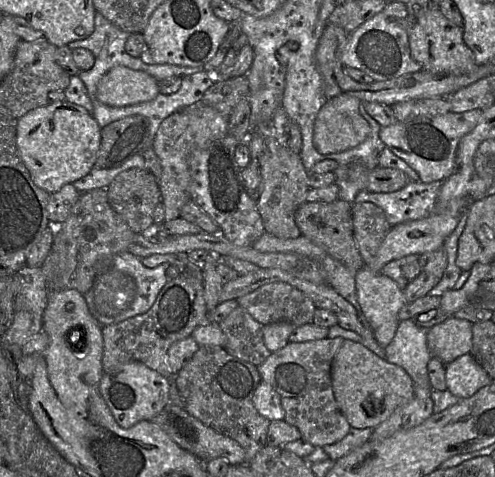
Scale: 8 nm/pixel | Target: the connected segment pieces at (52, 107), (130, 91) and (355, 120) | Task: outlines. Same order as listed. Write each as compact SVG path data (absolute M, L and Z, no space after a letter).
M55 101L29 111L18 119L17 148L34 184L49 194L66 184L73 184L86 176L94 167L101 142L101 127L96 119L80 105Z
M125 66L111 68L99 81L97 98L105 105L124 107L153 100L159 94L158 81L144 71Z
M339 95L321 107L314 123L313 145L320 154L339 153L364 142L370 135L371 128L361 116L359 106L364 103L356 97Z

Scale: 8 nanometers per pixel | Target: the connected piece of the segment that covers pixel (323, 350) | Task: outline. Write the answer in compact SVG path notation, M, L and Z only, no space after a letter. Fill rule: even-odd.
M336 337L301 343L289 342L285 347L271 353L264 363L257 366L261 379L269 383L280 395L281 405L285 411L284 420L295 426L301 433L301 439L314 447L334 444L343 439L351 429L334 397L331 378L332 361L344 341L344 338Z

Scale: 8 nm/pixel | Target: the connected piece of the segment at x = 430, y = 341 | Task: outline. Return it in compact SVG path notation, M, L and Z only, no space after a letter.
M449 317L427 331L427 345L432 357L447 365L470 353L472 337L473 323Z

